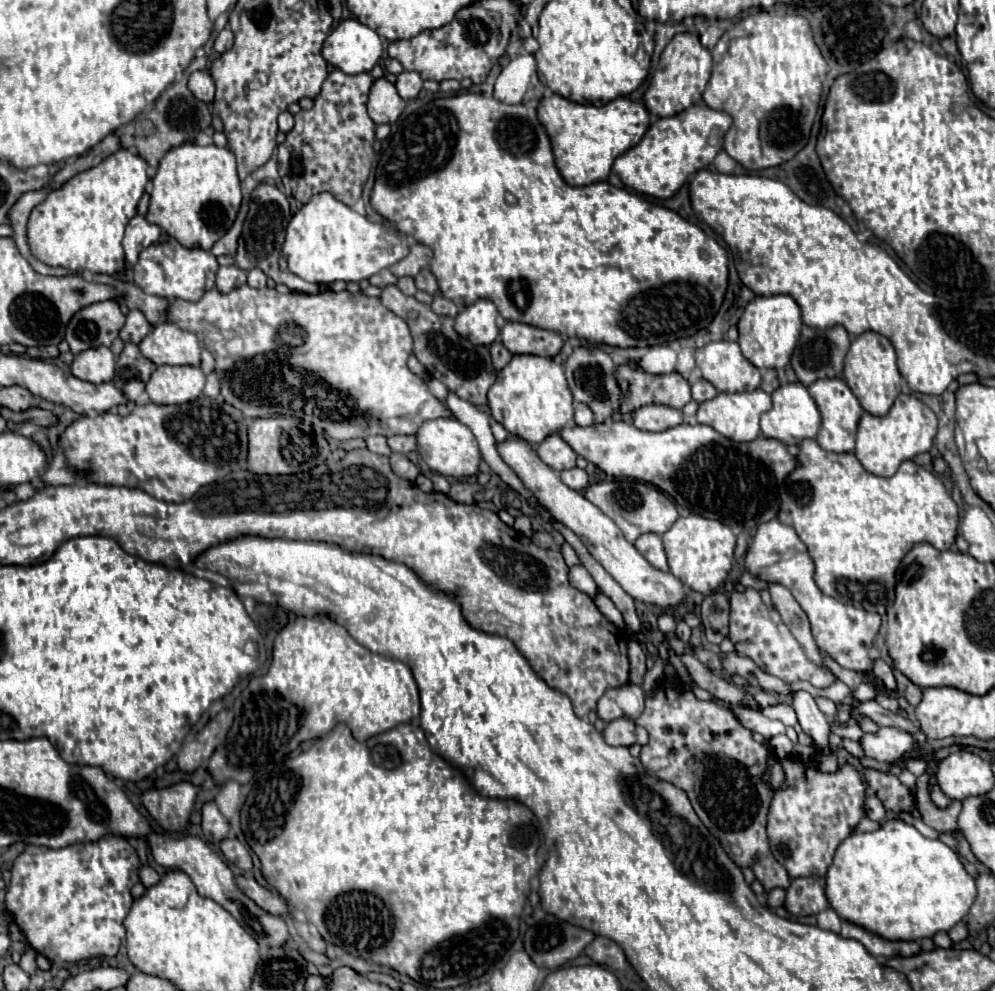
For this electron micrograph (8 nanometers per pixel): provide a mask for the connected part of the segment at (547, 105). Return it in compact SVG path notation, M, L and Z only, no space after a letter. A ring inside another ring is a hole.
M560 94L544 96L538 104L538 120L544 124L552 142L552 152L562 178L570 186L586 186L606 180L616 156L640 142L640 136L648 130L650 114L644 104L616 98L604 106L576 104Z

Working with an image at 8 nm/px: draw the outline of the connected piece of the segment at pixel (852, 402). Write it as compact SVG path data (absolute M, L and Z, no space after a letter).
M820 378L808 386L808 392L814 398L814 402L820 410L820 416L822 416L822 426L816 434L816 442L824 450L830 450L830 452L852 452L854 442L856 442L858 420L860 420L864 410L858 404L852 390L848 388L848 384L842 378L824 378L824 380Z

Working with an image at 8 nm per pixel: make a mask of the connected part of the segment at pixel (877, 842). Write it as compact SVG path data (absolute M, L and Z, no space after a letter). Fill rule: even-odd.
M894 818L874 832L850 834L838 846L826 874L826 896L842 920L868 928L888 940L922 940L932 938L940 930L948 932L968 914L976 898L976 884L952 848L942 840L924 838L912 824Z

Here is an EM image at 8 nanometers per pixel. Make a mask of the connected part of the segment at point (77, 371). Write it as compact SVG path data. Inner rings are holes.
M98 346L98 348L84 350L84 352L80 352L74 358L72 374L76 378L80 378L80 380L102 384L102 382L110 382L112 380L114 364L116 364L116 358L110 352L110 348Z

